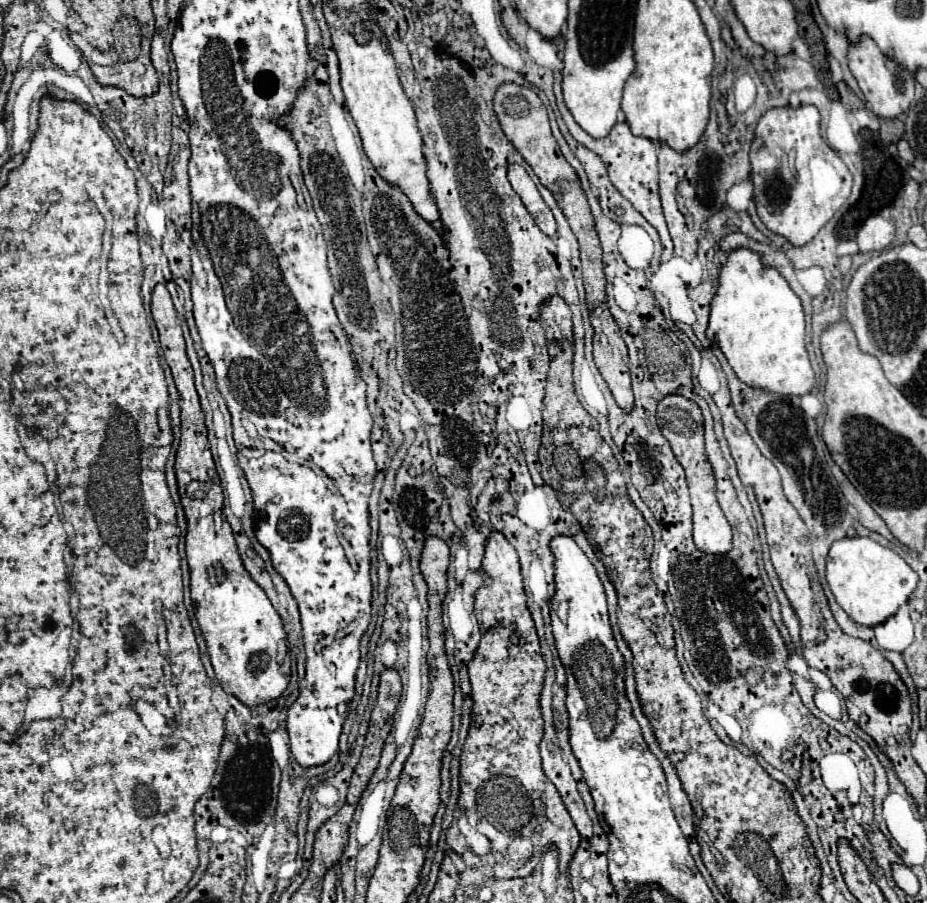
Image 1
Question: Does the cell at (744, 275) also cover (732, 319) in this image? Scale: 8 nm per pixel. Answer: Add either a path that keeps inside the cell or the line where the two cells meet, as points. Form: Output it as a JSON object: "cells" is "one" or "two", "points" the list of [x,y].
{"cells":"one","points":[[745,299]]}

